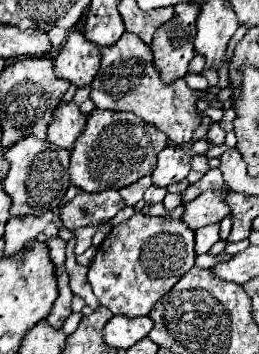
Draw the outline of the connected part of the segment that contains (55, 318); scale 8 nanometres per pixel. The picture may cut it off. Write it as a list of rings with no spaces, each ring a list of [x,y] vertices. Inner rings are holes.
[[[62,272],[60,278],[58,278],[58,292],[60,292],[60,294],[58,294],[58,298],[56,298],[54,306],[52,306],[52,312],[50,312],[50,316],[46,318],[52,328],[62,328],[64,320],[72,314],[72,310],[70,310],[70,300],[72,300],[74,294],[72,294],[72,290],[70,290],[70,286],[68,286],[68,274],[66,274],[66,272]]]

